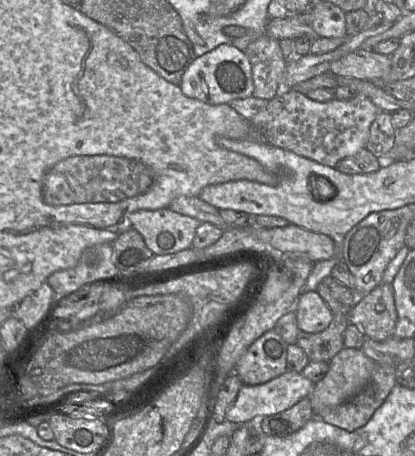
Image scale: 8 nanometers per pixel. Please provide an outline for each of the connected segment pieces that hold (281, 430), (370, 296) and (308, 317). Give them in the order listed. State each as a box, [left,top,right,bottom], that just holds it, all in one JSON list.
[[260,396,313,437],[347,282,398,341],[295,289,334,333]]

